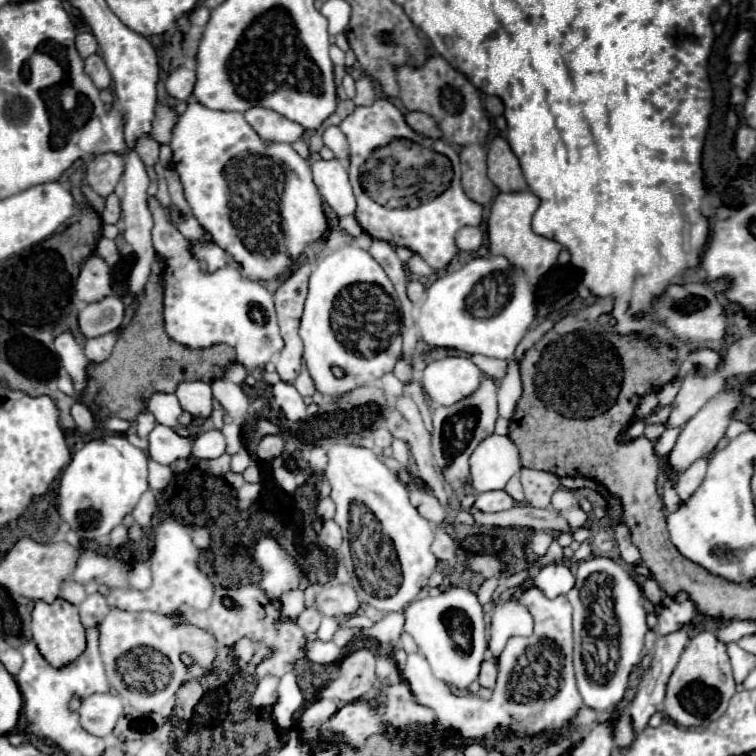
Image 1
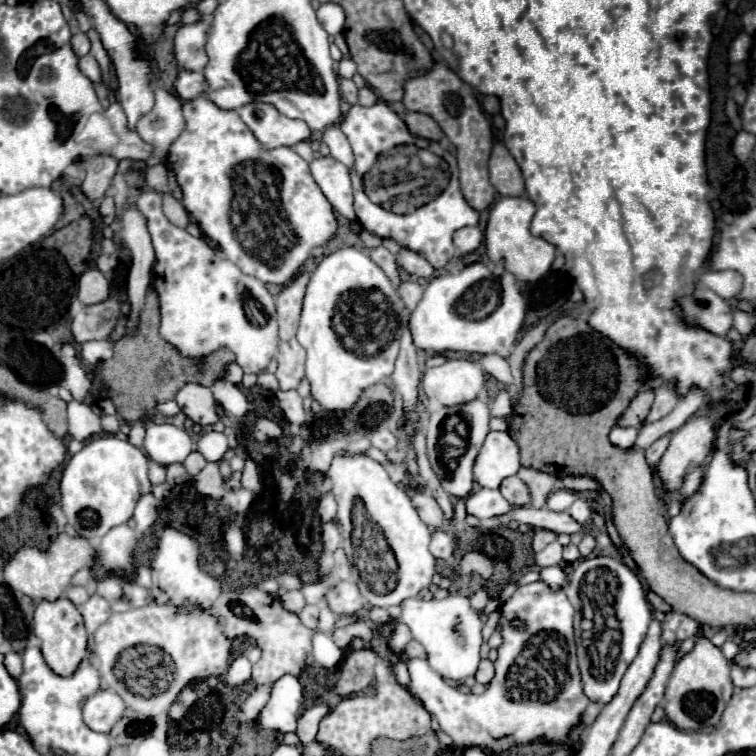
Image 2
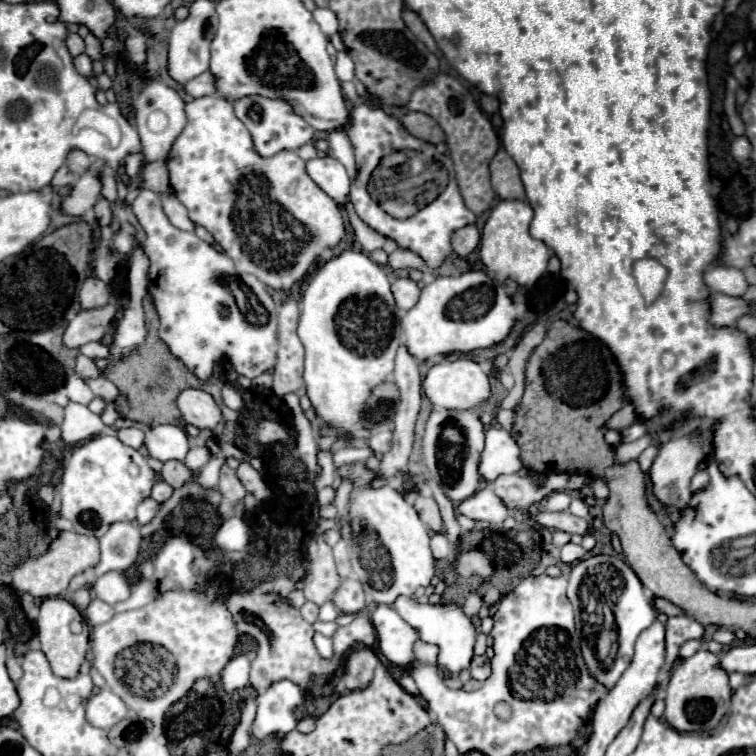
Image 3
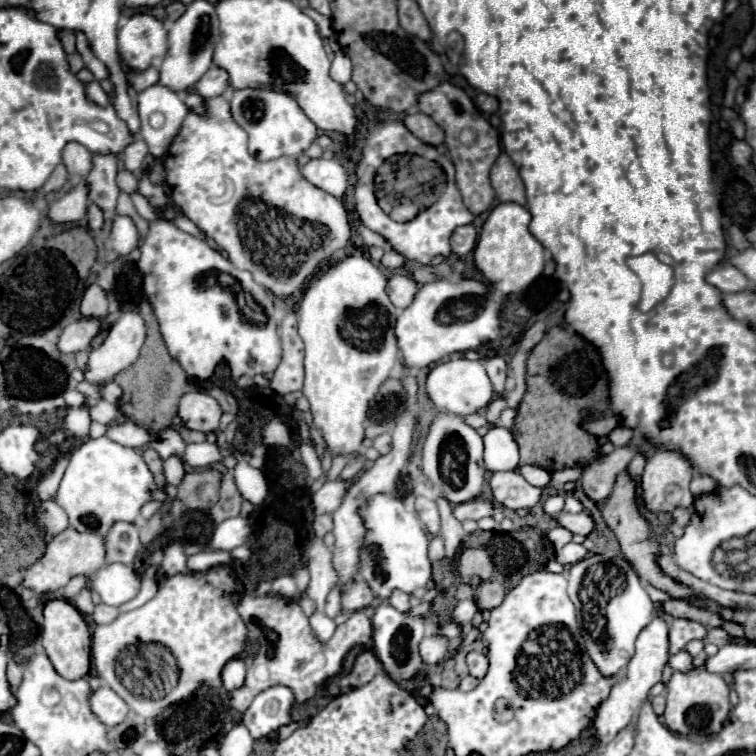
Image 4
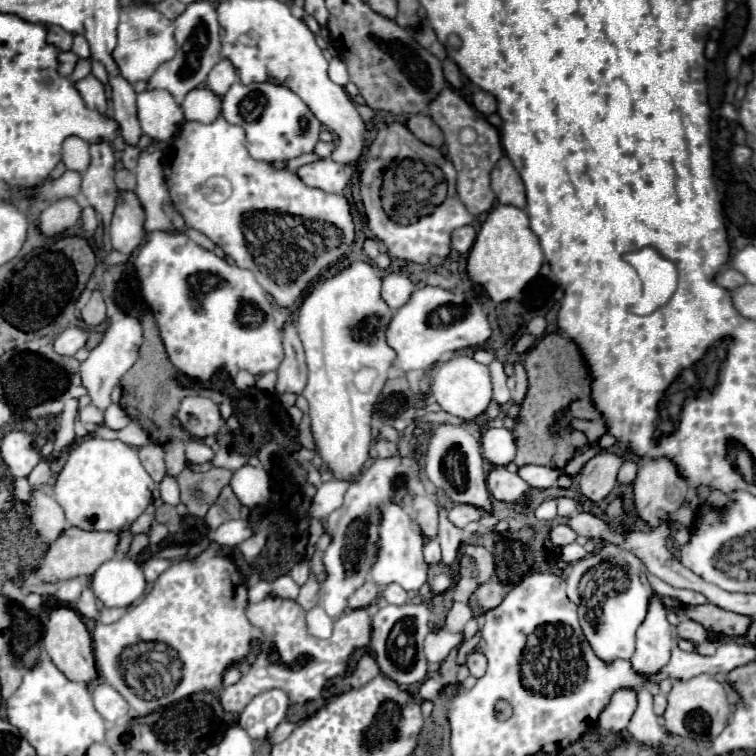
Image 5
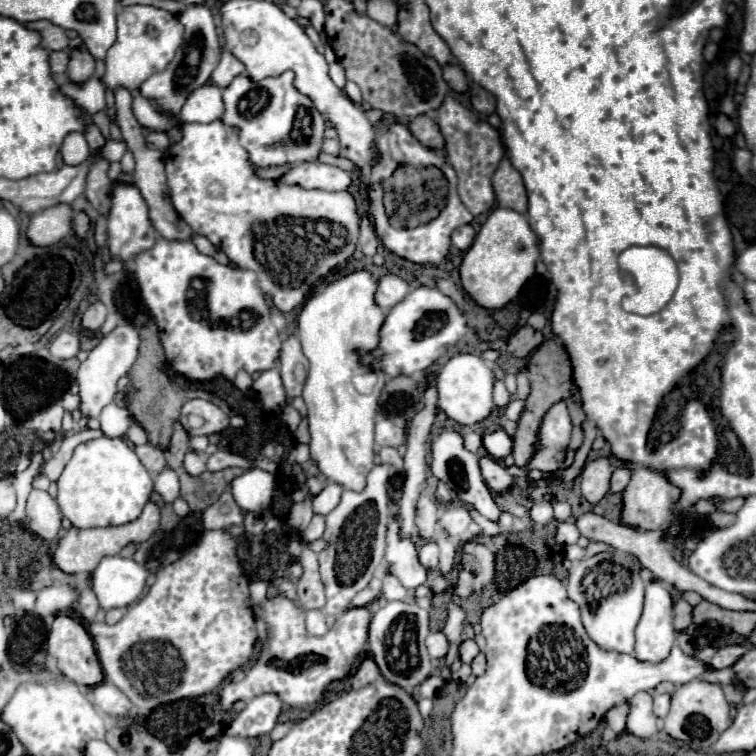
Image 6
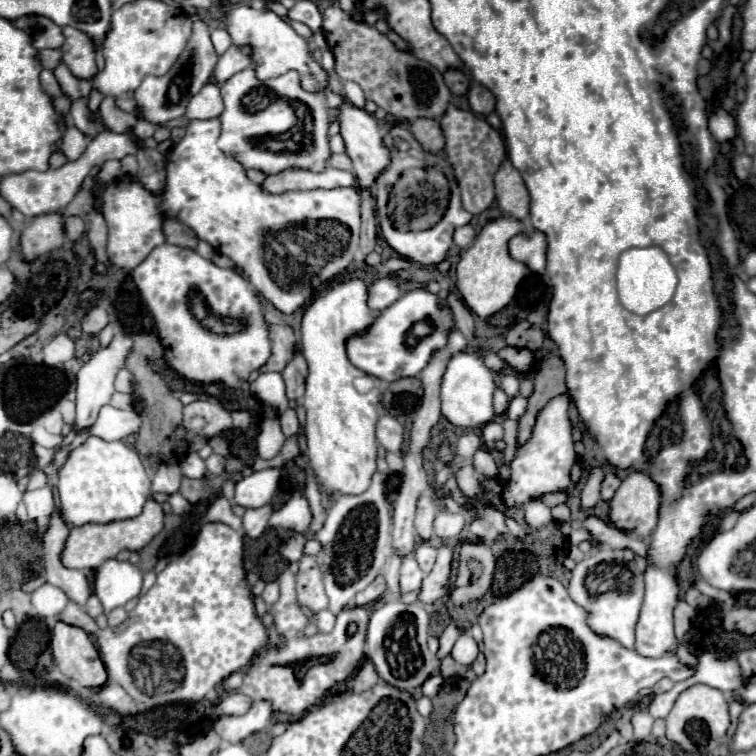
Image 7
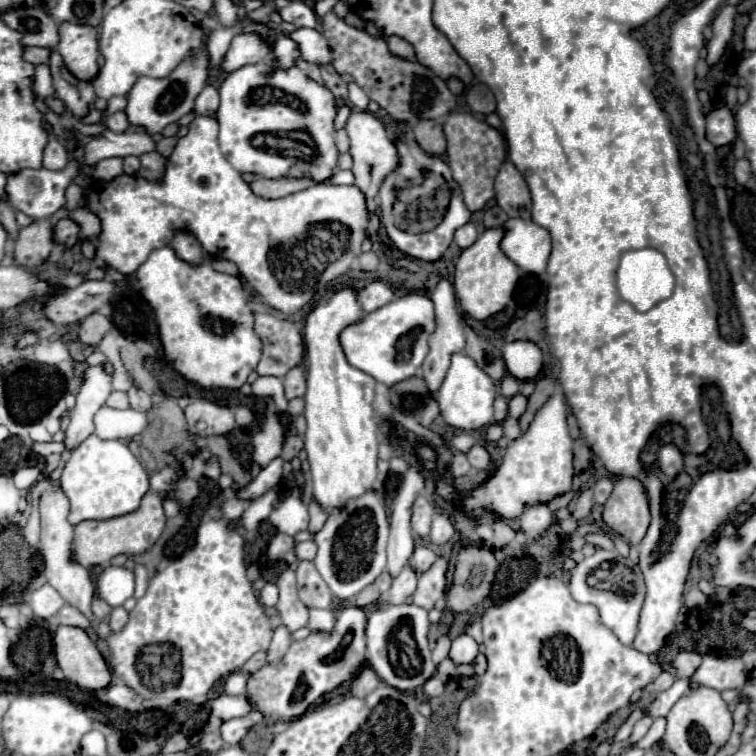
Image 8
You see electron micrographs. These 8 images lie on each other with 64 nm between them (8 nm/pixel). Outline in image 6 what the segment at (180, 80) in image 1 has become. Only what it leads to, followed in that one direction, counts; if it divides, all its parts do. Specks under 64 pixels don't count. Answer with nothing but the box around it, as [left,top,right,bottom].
[210,52,244,88]

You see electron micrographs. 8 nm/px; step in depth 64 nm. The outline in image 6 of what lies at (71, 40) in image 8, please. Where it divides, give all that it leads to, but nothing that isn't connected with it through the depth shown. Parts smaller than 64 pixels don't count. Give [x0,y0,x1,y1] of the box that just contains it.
[68,50,94,82]

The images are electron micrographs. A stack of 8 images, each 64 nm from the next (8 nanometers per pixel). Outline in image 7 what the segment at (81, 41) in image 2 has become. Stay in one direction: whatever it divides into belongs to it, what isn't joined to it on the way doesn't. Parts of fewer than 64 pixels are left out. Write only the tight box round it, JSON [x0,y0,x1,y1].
[14,16,64,50]

